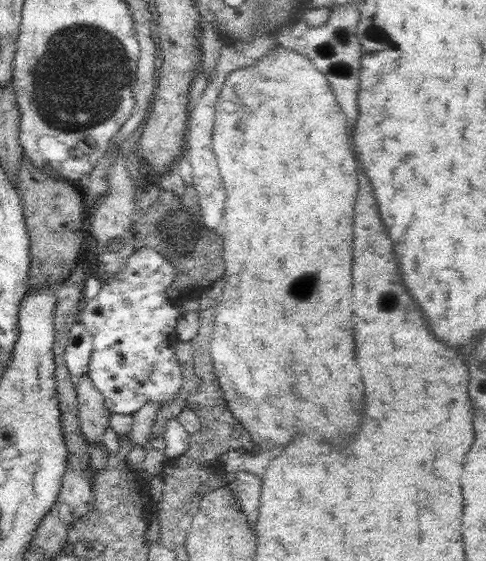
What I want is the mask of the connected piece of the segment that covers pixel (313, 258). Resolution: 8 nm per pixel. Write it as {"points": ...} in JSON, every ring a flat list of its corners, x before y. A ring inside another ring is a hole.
{"points":[[275,46,269,50,269,55,261,57,253,65,242,65,241,68,227,75,218,102,215,104,215,124,212,134,212,146,216,161,219,162,223,186,227,190,227,202,225,202,225,252,223,260,227,264,225,270,225,288,214,295,215,320,214,330,211,334,210,353,213,368,217,373,217,380,225,399,227,407,245,424,251,438,265,438,265,442,273,444,271,454,279,454,289,442,295,432,295,428,307,432,307,434,321,434,325,442,341,442,347,434,355,432,361,424,361,406,363,406,363,382,361,372,355,360,355,344,353,344,353,320,351,320,351,226,353,226,353,206,355,206,355,194,357,194,357,164,351,156,351,144,347,142,347,122,345,113,339,106,333,89,315,64,297,51]]}

